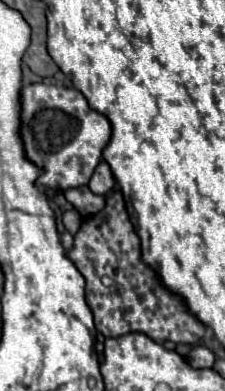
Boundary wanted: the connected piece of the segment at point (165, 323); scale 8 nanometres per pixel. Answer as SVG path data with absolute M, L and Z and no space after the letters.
M120 190L108 194L104 210L82 224L74 236L74 248L68 252L68 258L86 280L86 304L92 310L96 330L104 336L140 332L158 344L166 340L198 344L206 326L188 312L182 296L162 286L158 274L142 260L140 238L120 202L124 202Z

